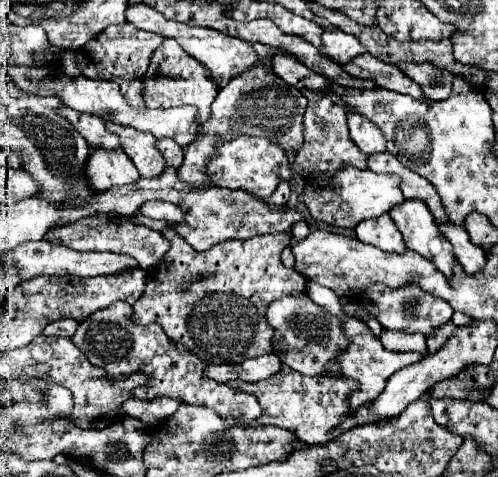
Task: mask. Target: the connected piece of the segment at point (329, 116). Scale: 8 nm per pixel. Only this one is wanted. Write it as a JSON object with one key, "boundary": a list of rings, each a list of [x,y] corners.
{"boundary":[[[324,96],[318,102],[308,102],[306,114],[304,114],[304,146],[296,154],[294,160],[294,172],[304,176],[306,180],[314,180],[318,174],[334,174],[340,166],[350,164],[356,168],[366,168],[366,154],[352,144],[352,138],[348,134],[346,126],[346,112],[330,96]]]}

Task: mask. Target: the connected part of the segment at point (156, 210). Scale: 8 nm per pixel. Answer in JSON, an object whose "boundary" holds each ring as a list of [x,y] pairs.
{"boundary":[[[148,202],[140,206],[140,214],[152,220],[166,220],[170,224],[178,224],[180,218],[184,218],[182,210],[168,202]]]}

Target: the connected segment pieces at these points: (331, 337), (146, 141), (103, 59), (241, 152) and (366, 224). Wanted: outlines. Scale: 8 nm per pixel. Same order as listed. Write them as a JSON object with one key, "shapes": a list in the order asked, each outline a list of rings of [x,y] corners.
{"shapes":[[[[290,294],[290,296],[284,296],[284,298],[276,300],[274,304],[268,306],[266,320],[268,320],[268,324],[274,330],[274,336],[272,336],[274,354],[280,358],[282,364],[288,364],[290,368],[294,368],[294,370],[298,370],[298,372],[302,372],[306,376],[324,376],[324,374],[330,374],[330,372],[326,372],[328,362],[332,362],[350,344],[348,336],[344,334],[344,328],[340,326],[342,320],[338,316],[332,316],[326,308],[320,308],[318,304],[314,304],[308,298],[308,294]]],[[[104,118],[104,124],[110,132],[120,138],[120,148],[130,156],[142,178],[156,178],[166,168],[162,154],[158,152],[156,138],[148,132],[140,132],[130,126],[114,124],[110,118]]],[[[124,22],[120,26],[108,26],[100,36],[92,38],[88,44],[84,44],[84,48],[76,50],[74,58],[82,76],[92,78],[92,80],[116,82],[120,86],[122,96],[126,96],[126,102],[132,104],[132,108],[146,110],[146,104],[142,100],[144,84],[138,80],[144,78],[144,72],[148,70],[148,64],[150,64],[150,56],[160,46],[162,40],[164,40],[162,36],[140,30],[130,22]]],[[[236,138],[222,144],[218,158],[210,162],[208,172],[214,184],[226,186],[230,190],[246,190],[250,194],[258,194],[260,198],[268,198],[276,190],[280,180],[292,178],[292,168],[284,150],[264,138]]],[[[388,214],[362,220],[356,226],[356,238],[362,240],[364,244],[372,244],[388,252],[404,252],[406,248],[400,230],[396,228],[396,224]]]]}

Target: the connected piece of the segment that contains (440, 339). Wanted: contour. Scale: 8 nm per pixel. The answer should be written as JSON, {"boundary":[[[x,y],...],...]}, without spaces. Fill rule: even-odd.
{"boundary":[[[448,322],[448,324],[444,324],[444,326],[440,326],[440,328],[436,328],[436,332],[432,332],[432,334],[428,334],[428,338],[426,338],[426,346],[428,346],[428,352],[438,352],[440,348],[442,348],[442,344],[446,342],[446,338],[454,332],[454,322]]]}

